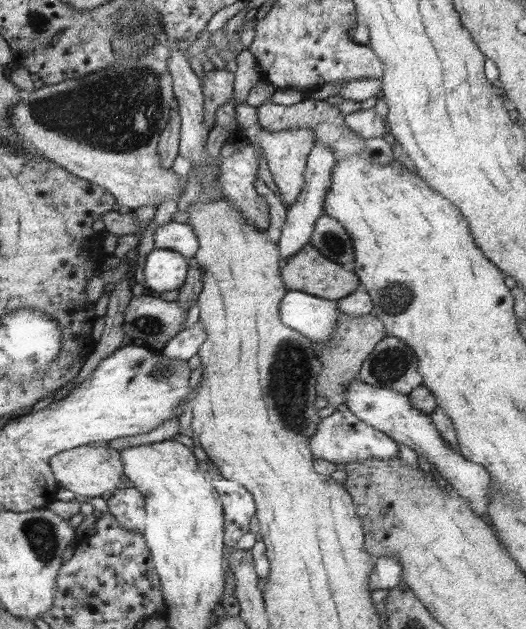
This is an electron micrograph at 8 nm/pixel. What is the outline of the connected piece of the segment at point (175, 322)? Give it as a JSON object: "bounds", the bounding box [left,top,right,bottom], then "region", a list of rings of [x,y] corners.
{"bounds":[123,291,187,344],"region":[[[149,291],[132,295],[123,313],[123,330],[129,342],[149,344],[167,341],[183,331],[187,310],[177,301],[166,301]]]}

